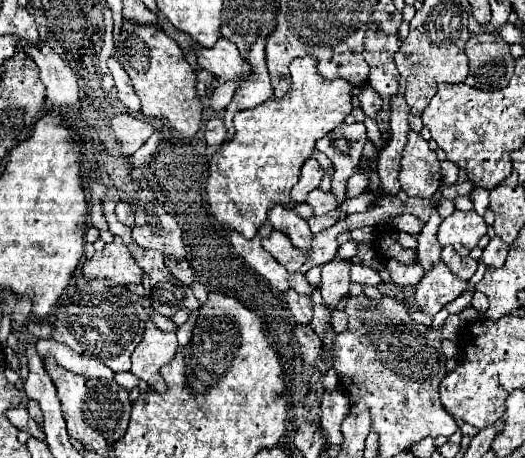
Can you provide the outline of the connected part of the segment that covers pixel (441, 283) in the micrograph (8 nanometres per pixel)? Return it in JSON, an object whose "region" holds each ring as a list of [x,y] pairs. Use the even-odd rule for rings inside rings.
{"region":[[[439,261],[417,283],[415,299],[417,299],[417,303],[419,303],[419,307],[421,307],[423,313],[435,315],[437,311],[441,311],[447,303],[455,301],[467,289],[469,289],[469,281],[457,279],[449,271],[449,267],[443,261]]]}

